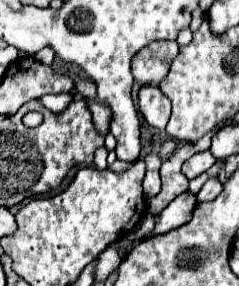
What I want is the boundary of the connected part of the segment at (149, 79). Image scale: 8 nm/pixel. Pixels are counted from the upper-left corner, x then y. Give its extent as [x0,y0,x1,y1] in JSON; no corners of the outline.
[131,40,179,84]

